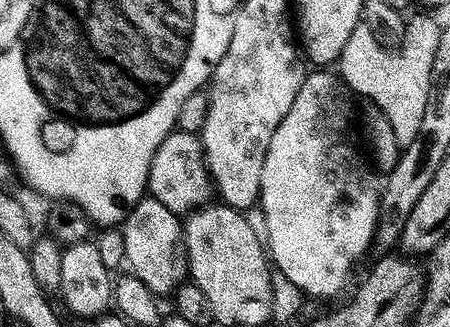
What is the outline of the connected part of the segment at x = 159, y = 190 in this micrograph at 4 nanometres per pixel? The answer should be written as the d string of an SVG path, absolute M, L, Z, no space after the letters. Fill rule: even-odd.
M177 128L160 143L159 149L151 160L147 190L150 197L155 198L176 214L190 213L212 199L212 180L205 164L204 148L196 133Z

